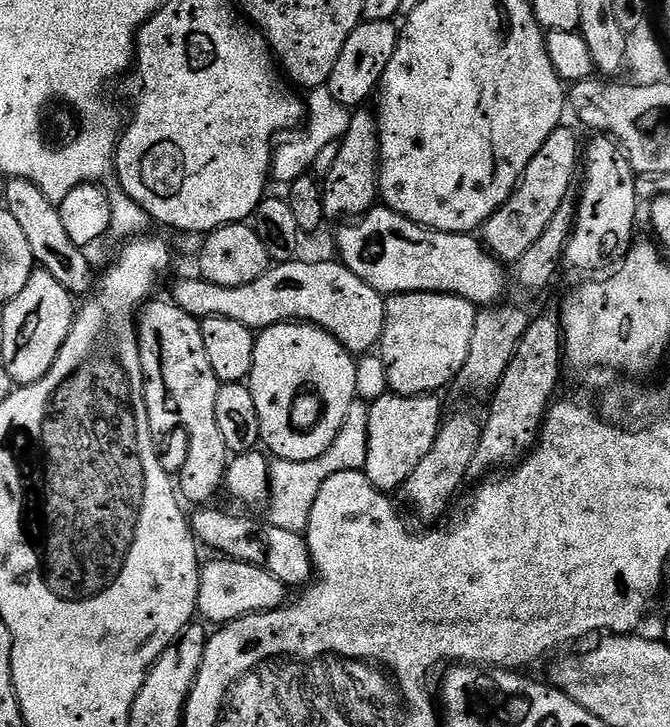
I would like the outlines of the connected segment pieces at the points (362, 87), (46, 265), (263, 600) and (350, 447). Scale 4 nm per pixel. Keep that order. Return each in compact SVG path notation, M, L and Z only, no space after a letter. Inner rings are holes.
M364 20L352 31L350 38L346 38L346 46L342 46L342 54L338 54L338 62L334 62L334 70L326 85L330 94L334 94L334 98L338 98L338 102L349 110L367 105L369 103L367 100L371 96L373 99L374 93L377 91L382 74L398 46L399 37L397 25L391 20Z
M12 178L7 183L4 188L3 207L10 214L14 214L18 227L26 230L26 239L30 241L30 250L34 250L37 265L58 278L58 282L62 282L64 289L72 293L73 297L87 297L94 284L94 272L92 276L88 269L88 260L81 248L70 242L70 238L66 238L66 229L62 227L62 214L57 204L50 202L50 198L46 198L46 194L42 194L42 190L34 186L34 182Z
M212 559L216 560L210 561L209 564L207 561L201 567L198 586L198 612L201 617L205 616L203 619L209 625L223 626L241 620L244 616L254 616L258 612L273 612L275 608L283 608L289 599L288 585L278 582L274 574L241 560Z
M357 398L350 406L350 414L342 426L342 430L334 438L334 442L322 454L306 462L290 462L273 459L268 466L268 508L267 523L278 526L278 530L294 530L307 533L310 522L310 510L314 510L314 498L318 498L318 490L322 490L322 482L330 478L330 474L339 472L363 472L366 466L366 442L368 441L368 404Z

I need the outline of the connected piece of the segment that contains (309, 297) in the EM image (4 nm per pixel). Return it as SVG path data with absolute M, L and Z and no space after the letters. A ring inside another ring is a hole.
M304 259L269 267L262 278L254 278L246 286L218 286L203 278L180 280L173 286L170 300L198 321L230 318L253 330L303 322L326 330L350 353L371 353L384 333L385 297L374 286L362 282L343 262Z

